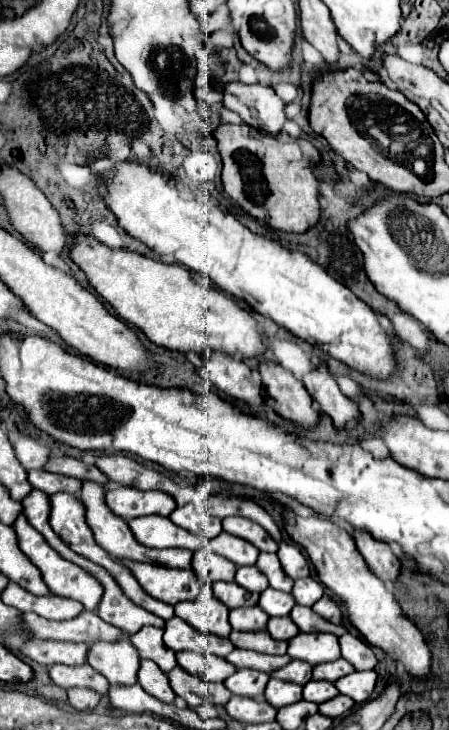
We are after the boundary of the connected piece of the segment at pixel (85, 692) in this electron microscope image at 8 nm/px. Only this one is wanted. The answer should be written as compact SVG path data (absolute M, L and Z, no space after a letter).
M70 688L68 690L68 702L72 708L82 710L82 712L90 712L96 708L96 704L100 702L100 694L90 690L90 688Z

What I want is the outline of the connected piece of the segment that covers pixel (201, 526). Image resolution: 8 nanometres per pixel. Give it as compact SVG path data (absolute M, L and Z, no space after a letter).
M186 504L182 508L176 508L170 516L168 516L176 526L182 526L184 530L196 534L200 540L208 542L214 536L218 536L222 532L222 522L218 518L200 514L192 504Z

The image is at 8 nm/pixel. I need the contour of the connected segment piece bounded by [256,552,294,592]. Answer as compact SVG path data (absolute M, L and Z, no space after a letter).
M262 552L262 554L258 556L256 568L268 578L268 582L270 582L272 588L282 590L282 592L290 592L290 590L292 590L294 580L284 574L284 570L282 570L276 554L266 554L266 552Z

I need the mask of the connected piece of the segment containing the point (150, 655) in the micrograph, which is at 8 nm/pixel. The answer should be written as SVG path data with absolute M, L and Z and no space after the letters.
M144 626L130 636L130 642L138 650L140 658L154 660L162 672L170 672L176 666L176 658L174 658L174 652L168 646L164 646L162 634L164 634L162 628Z

